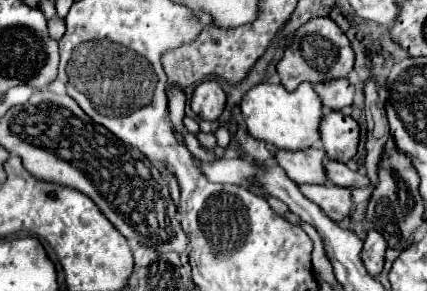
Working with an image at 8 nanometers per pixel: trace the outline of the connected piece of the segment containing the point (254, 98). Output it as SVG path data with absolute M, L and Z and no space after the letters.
M260 83L252 87L242 103L240 103L242 119L246 123L248 133L254 139L260 139L264 143L274 145L276 149L308 149L320 145L320 119L322 119L322 101L316 95L314 87L310 83L302 83L296 91L286 91L282 85L270 85Z

